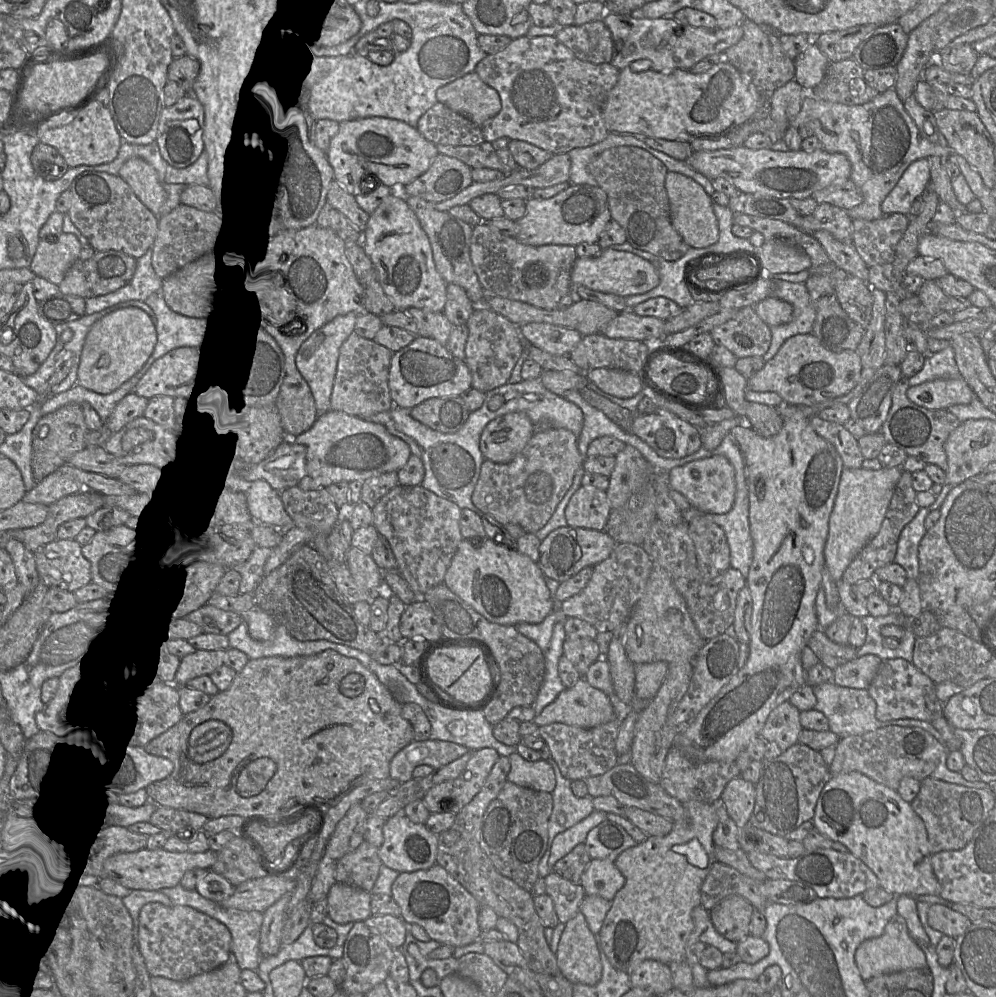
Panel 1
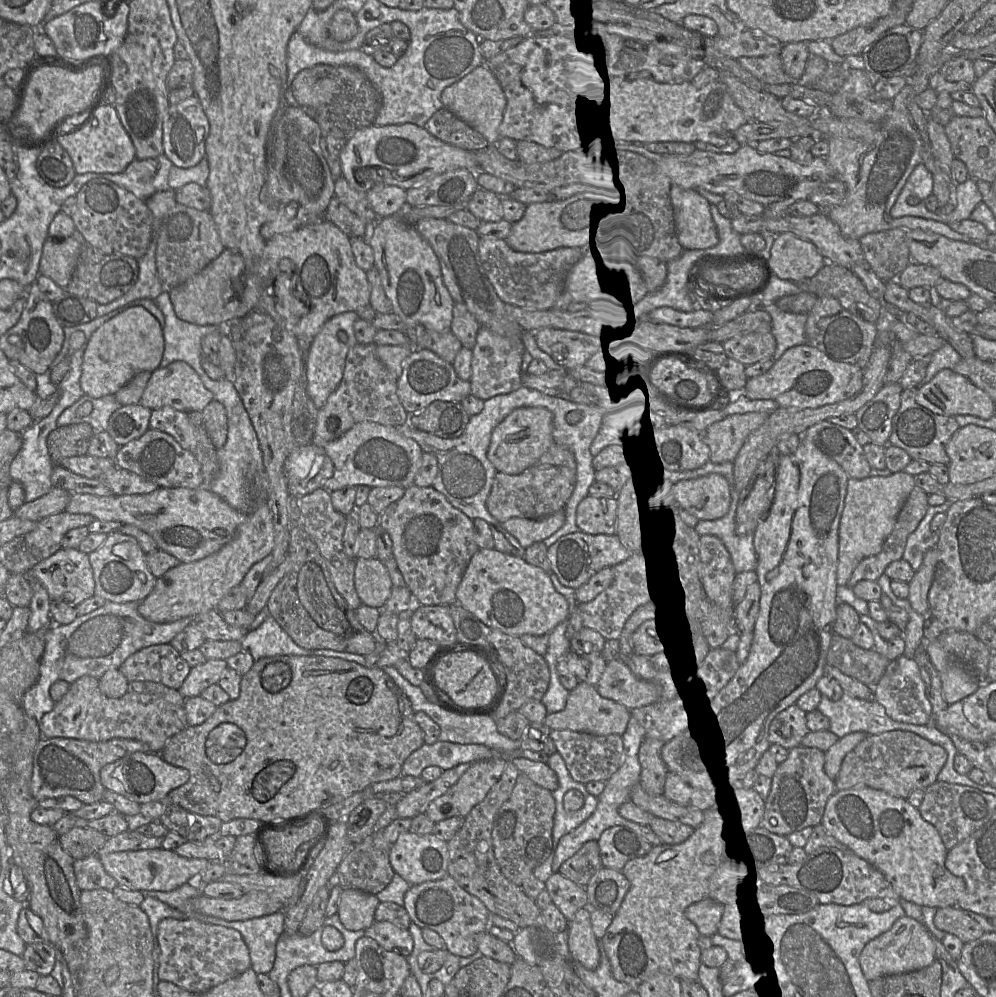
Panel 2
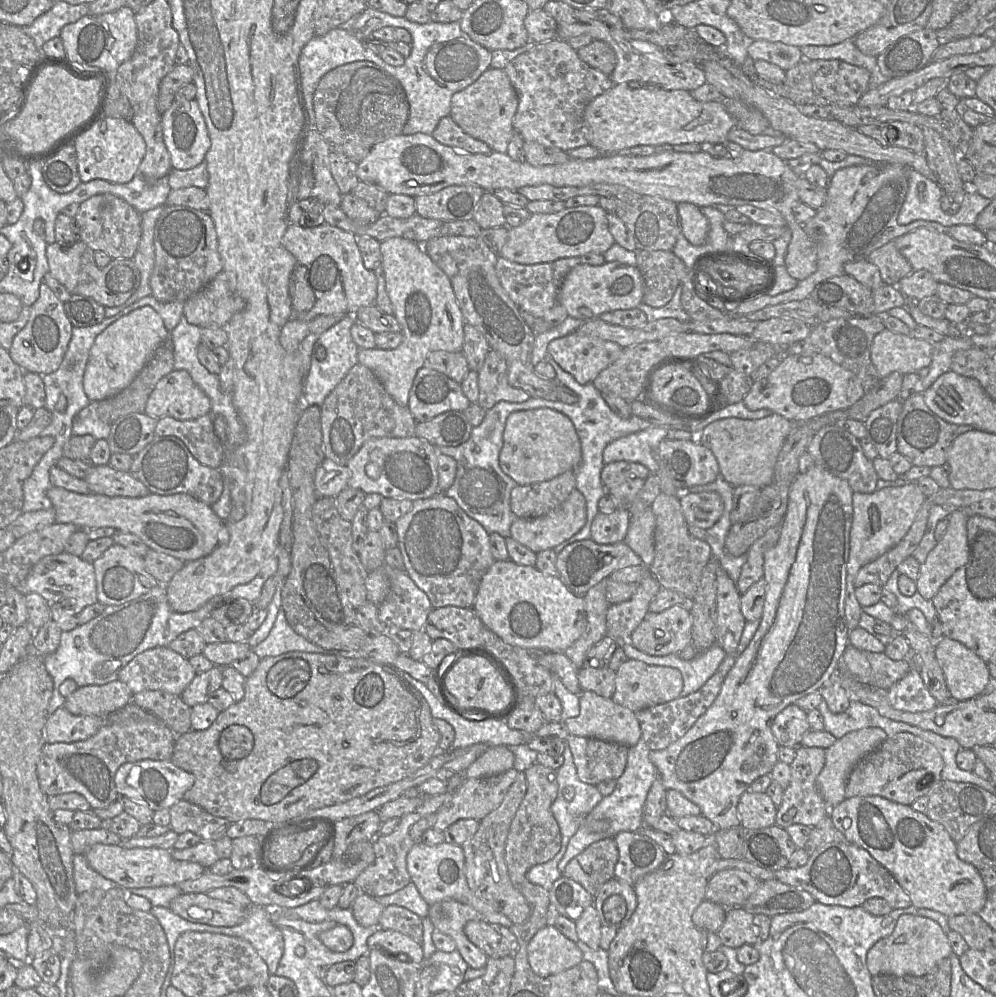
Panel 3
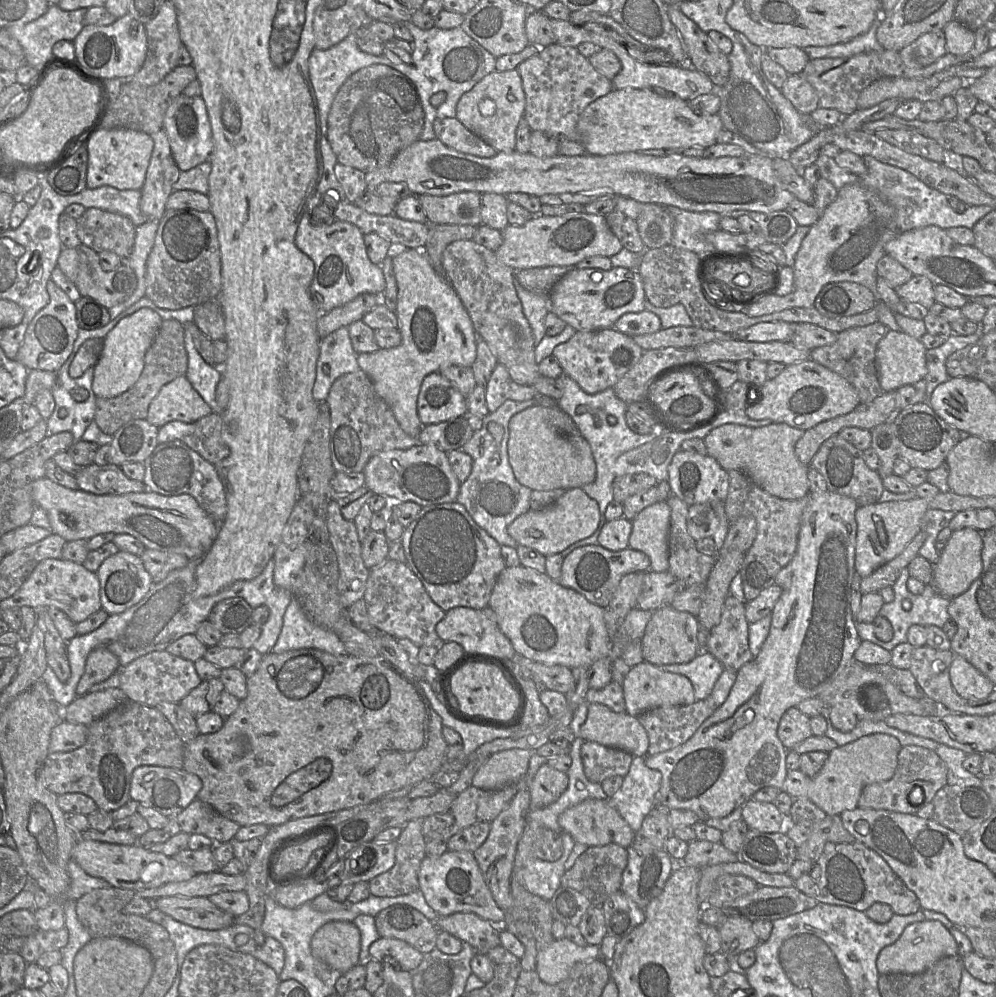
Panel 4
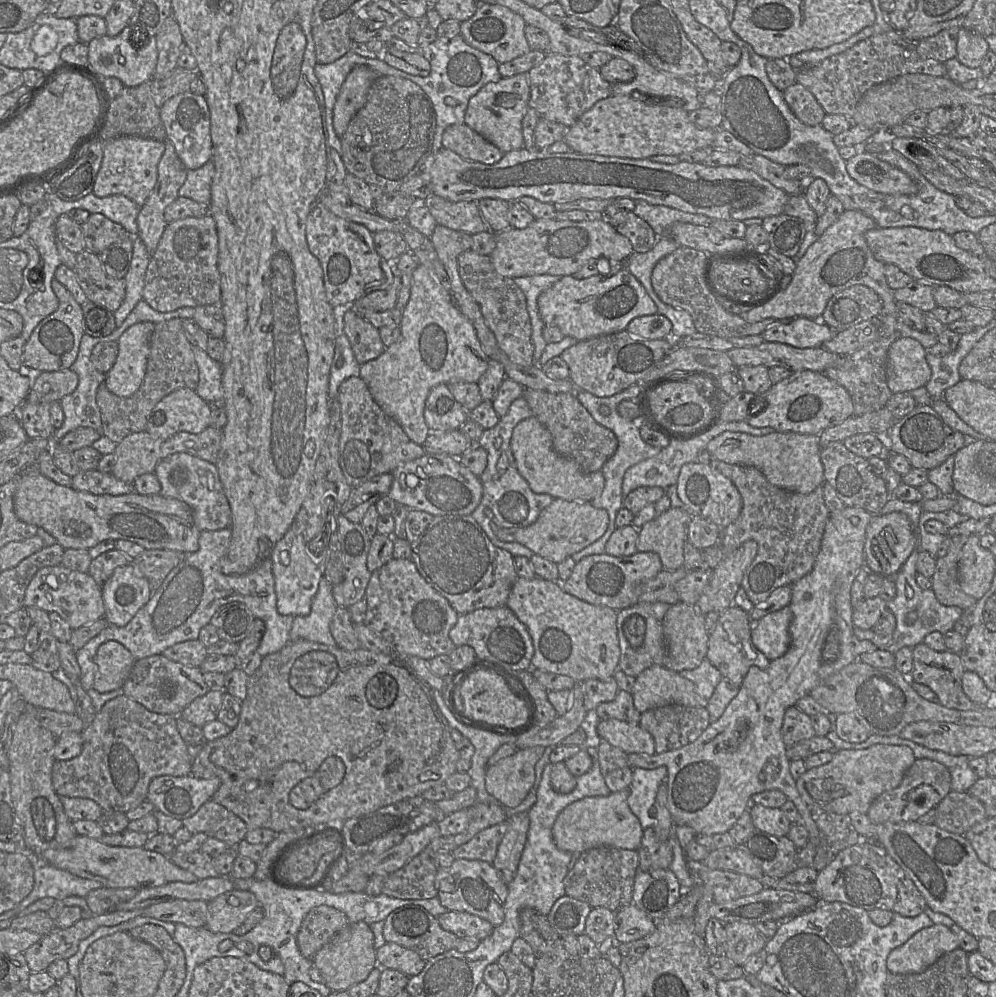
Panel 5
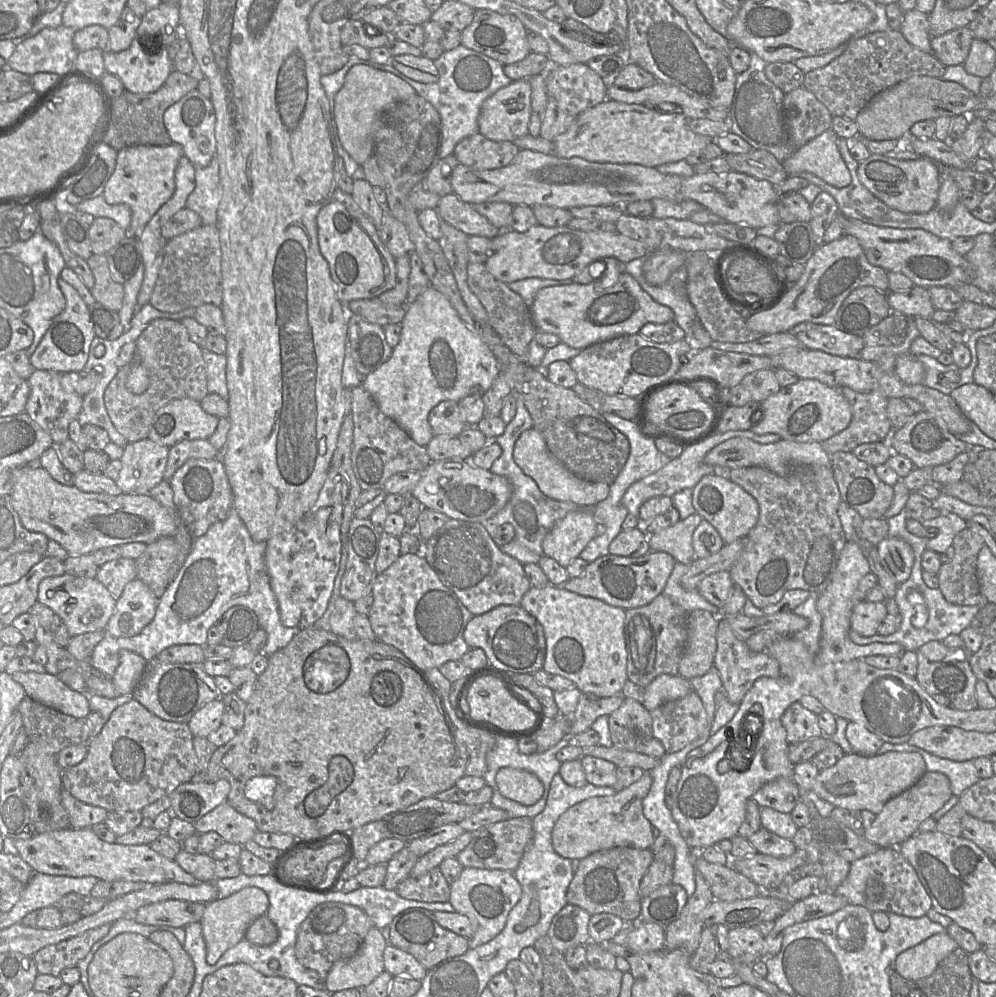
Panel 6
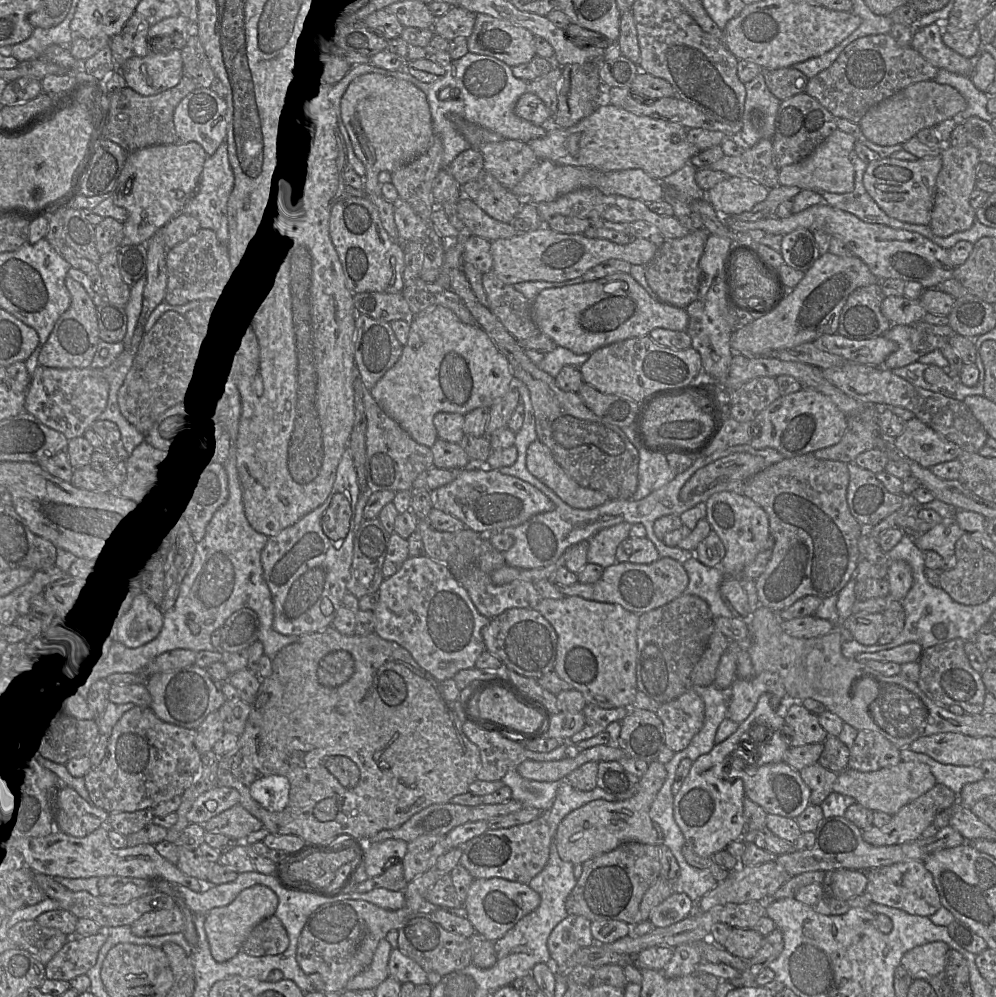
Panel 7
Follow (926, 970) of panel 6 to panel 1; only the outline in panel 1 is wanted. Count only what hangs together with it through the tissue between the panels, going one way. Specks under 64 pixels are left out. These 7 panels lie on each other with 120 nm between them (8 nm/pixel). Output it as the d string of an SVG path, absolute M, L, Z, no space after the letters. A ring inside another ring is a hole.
M898 913L889 920L881 936L860 944L855 953L855 963L864 981L887 973L927 966L924 951L910 936L905 919Z

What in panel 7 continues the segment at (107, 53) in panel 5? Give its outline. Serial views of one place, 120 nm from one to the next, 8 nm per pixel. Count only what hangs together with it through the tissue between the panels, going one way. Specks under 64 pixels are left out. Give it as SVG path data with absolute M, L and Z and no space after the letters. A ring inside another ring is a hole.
M180 50L149 52L144 57L132 57L120 68L127 86L143 96L153 96L176 86L183 76Z

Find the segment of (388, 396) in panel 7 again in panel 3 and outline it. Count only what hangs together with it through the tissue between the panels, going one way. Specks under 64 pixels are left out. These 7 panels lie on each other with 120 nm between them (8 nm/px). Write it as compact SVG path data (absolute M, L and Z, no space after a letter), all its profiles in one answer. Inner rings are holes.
M392 237L381 241L380 249L385 287L393 307L393 315L401 326L402 342L395 349L359 348L358 362L376 374L397 404L408 407L413 381L418 370L424 366L429 353L439 350L462 352L465 320L449 278L424 251L422 244L401 237Z

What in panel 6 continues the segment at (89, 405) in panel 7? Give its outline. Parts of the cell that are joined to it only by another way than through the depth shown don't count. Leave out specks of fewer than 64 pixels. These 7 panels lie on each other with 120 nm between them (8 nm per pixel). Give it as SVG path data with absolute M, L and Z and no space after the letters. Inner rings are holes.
M34 369L28 378L30 393L25 408L25 412L50 434L55 446L69 438L69 424L77 418L83 403L83 396L76 392L67 392L63 388L61 384L62 374Z

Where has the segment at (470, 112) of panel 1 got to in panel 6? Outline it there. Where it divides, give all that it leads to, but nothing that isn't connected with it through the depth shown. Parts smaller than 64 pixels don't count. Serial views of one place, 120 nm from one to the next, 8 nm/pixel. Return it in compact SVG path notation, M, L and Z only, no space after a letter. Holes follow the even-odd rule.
M529 79L512 81L496 91L481 106L479 133L493 141L515 141L527 135L531 94Z

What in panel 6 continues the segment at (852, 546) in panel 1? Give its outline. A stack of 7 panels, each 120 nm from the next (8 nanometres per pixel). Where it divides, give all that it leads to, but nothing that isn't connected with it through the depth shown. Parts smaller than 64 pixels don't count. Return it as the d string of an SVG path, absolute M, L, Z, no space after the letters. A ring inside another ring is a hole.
M888 536L876 546L879 562L889 577L900 585L905 582L914 563L911 546L901 538Z

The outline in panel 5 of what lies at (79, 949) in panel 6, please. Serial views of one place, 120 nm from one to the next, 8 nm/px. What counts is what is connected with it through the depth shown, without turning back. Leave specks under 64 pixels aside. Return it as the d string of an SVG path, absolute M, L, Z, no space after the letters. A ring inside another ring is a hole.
M144 909L110 911L82 918L66 929L54 928L23 952L28 967L31 972L46 971L55 960L67 960L73 956L79 943L99 927L115 926L140 916L144 916Z

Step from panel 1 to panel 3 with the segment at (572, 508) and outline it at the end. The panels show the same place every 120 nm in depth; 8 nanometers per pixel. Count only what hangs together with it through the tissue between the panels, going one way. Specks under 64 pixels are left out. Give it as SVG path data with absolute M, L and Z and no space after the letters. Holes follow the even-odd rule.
M620 506L611 513L599 511L591 524L591 540L599 544L623 542L627 535L631 516L627 508Z

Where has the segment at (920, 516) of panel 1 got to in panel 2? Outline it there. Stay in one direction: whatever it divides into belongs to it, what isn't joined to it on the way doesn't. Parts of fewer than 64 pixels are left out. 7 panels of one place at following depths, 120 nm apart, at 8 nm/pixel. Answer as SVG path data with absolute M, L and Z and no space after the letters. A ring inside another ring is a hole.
M947 499L939 506L930 506L916 530L907 539L902 559L909 562L916 572L923 563L926 552L936 547L937 536L931 531L930 524L933 517L940 512L946 513L954 501Z

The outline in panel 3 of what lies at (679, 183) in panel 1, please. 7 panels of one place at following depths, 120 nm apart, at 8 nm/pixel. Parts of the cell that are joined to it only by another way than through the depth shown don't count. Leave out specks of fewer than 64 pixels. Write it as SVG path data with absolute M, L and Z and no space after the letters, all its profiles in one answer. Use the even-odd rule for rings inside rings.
M680 202L677 204L677 212L685 239L694 246L704 244L708 238L709 222L701 208L692 203Z

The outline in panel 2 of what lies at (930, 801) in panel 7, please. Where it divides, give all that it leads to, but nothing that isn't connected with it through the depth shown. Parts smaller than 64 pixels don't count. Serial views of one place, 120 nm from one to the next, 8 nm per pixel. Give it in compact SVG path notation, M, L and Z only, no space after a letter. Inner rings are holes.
M893 730L863 739L846 754L834 781L837 790L865 786L907 799L914 790L925 790L936 782L946 760L947 752L941 746L913 732Z

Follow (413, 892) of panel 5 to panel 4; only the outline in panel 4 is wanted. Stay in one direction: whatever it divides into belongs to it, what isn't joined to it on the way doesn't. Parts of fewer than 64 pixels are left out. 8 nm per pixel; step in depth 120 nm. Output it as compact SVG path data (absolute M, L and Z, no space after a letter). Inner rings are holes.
M424 818L409 820L396 840L395 863L388 871L372 878L369 882L370 895L377 897L397 897L419 889L418 873L422 860L427 856L425 837L422 834Z

